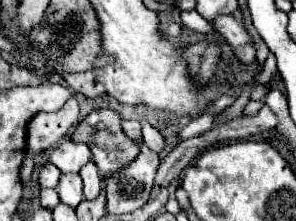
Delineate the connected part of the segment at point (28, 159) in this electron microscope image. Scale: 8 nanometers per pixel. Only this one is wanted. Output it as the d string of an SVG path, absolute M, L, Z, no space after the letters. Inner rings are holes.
M69 97L59 111L37 113L31 119L27 135L27 151L19 171L23 191L27 191L31 171L35 169L35 155L41 155L43 151L51 149L51 145L57 145L65 137L65 133L73 125L77 125L77 121L79 121L79 103L75 97Z

